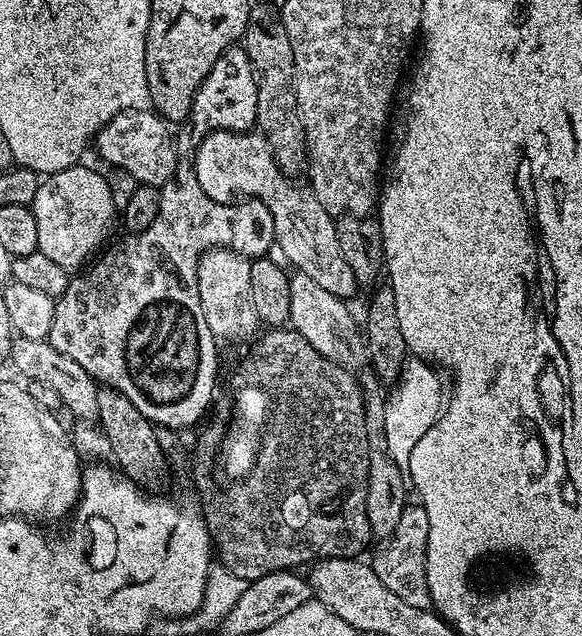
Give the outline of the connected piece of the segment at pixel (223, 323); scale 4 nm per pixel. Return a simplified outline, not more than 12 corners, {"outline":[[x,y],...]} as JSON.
{"outline":[[199,260],[197,291],[217,339],[260,328],[251,261]]}

